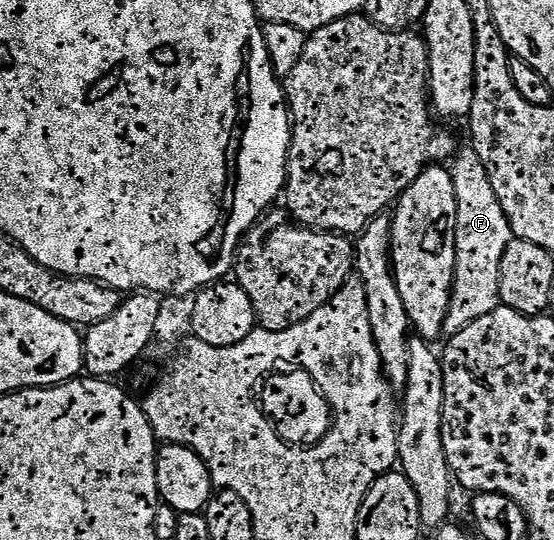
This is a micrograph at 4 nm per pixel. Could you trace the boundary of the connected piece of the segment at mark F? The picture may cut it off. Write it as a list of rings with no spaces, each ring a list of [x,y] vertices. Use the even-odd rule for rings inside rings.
[[[466,146],[466,149],[461,152],[462,149],[453,157],[449,165],[452,186],[456,186],[456,270],[448,314],[442,327],[447,337],[454,336],[472,322],[476,322],[476,318],[484,318],[484,314],[492,314],[492,310],[499,308],[500,262],[504,258],[504,250],[508,250],[512,239],[504,206],[500,206],[500,198],[496,198],[496,190],[492,190],[488,170],[484,170],[484,162],[480,162],[480,154],[476,154],[470,146]]]

